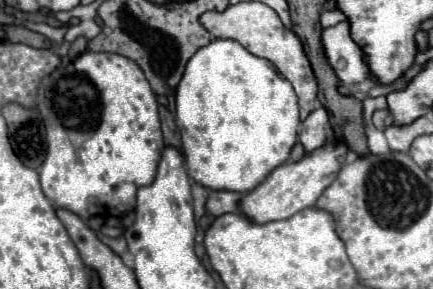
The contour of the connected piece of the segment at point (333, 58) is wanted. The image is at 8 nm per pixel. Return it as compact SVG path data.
M339 22L337 26L323 30L323 44L327 60L343 84L363 82L369 76L363 52L351 40L347 22Z

